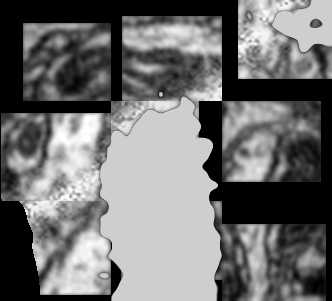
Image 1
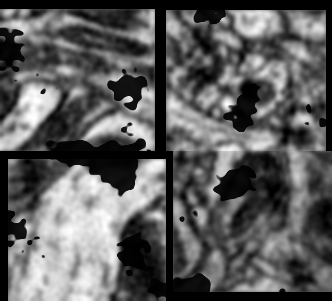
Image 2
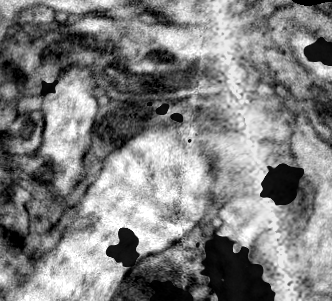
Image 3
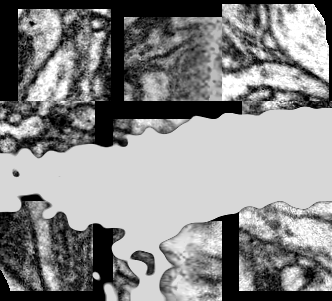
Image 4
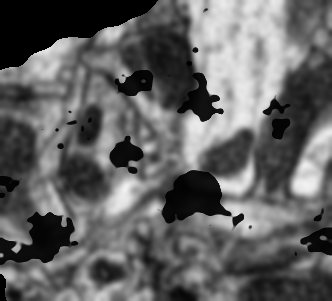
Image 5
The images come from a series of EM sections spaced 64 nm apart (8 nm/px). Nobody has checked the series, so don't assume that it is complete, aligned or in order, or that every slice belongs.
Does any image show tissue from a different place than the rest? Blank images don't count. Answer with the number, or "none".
none

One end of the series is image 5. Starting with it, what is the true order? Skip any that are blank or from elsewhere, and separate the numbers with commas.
5, 2, 4, 1, 3

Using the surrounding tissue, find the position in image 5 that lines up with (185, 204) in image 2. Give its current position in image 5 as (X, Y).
(143, 114)

